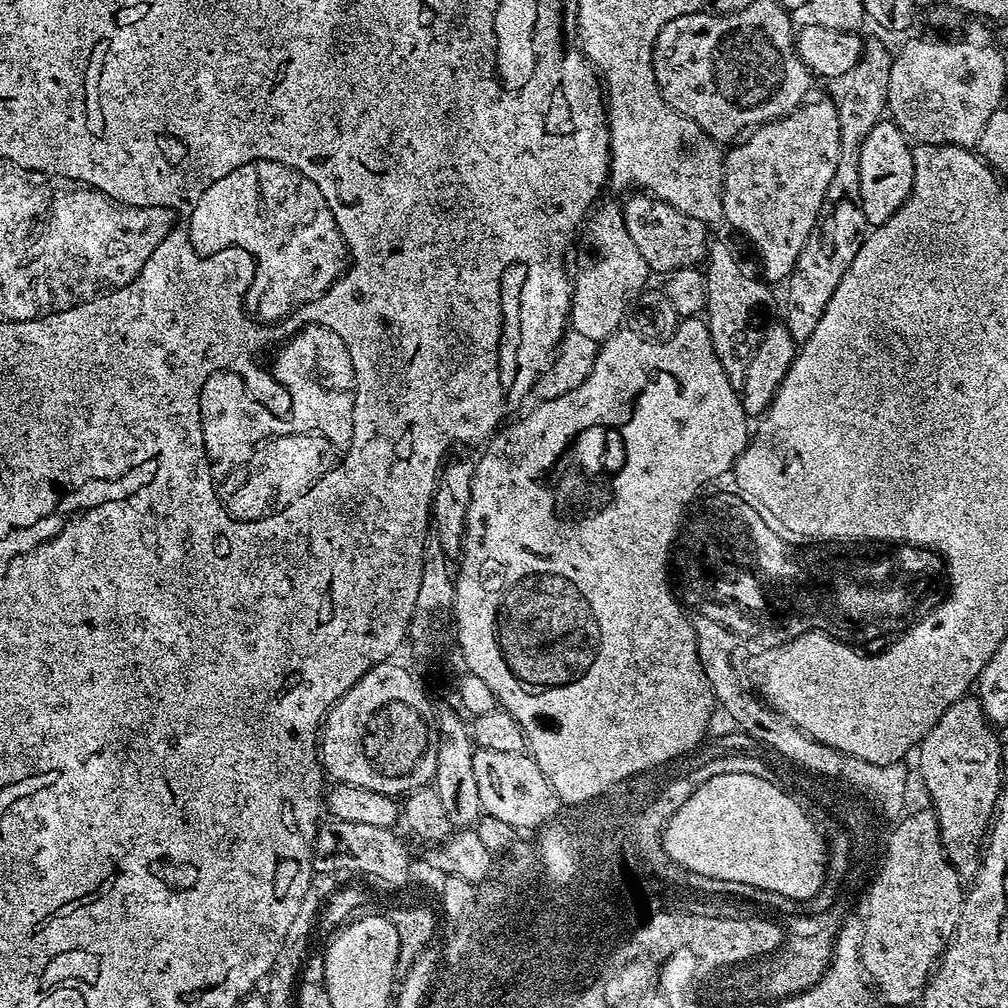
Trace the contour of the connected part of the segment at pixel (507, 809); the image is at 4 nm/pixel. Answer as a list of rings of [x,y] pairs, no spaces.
[[[479,748],[473,751],[472,761],[479,798],[487,815],[501,819],[516,830],[536,830],[559,813],[562,802],[531,755],[524,752],[499,753]]]

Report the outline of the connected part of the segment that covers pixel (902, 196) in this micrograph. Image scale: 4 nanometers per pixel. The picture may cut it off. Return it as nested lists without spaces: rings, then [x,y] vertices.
[[[881,118],[866,135],[858,158],[858,182],[861,183],[861,208],[869,225],[886,222],[906,202],[912,189],[914,162],[912,148],[900,127]]]

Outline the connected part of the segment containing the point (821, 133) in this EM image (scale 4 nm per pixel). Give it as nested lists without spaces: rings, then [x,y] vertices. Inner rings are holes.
[[[831,98],[814,100],[795,108],[789,116],[751,129],[743,142],[733,143],[729,147],[733,148],[723,153],[723,219],[728,220],[730,227],[737,228],[756,247],[756,252],[760,255],[760,268],[764,271],[763,279],[768,282],[787,281],[794,270],[798,256],[815,226],[823,199],[826,198],[826,186],[829,185],[837,165],[839,126],[836,104]]]

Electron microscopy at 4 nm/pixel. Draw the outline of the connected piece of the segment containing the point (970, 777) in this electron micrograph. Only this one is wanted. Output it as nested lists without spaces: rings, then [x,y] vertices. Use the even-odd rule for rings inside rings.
[[[965,698],[950,705],[942,718],[938,718],[938,722],[920,740],[915,756],[916,764],[920,767],[920,780],[932,799],[930,808],[936,817],[945,857],[958,873],[971,874],[976,871],[982,841],[1000,792],[1000,741],[993,725],[989,724],[981,711],[979,700]]]

